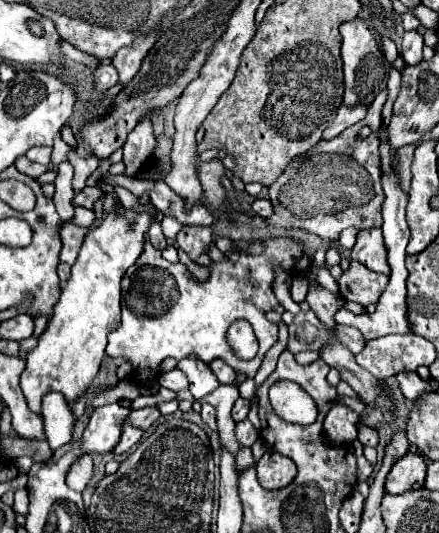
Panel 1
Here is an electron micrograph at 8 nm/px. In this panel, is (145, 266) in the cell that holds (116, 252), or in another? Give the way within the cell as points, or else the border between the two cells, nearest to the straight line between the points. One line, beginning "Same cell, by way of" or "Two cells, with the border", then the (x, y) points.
Two cells, with the border (108, 337), (114, 329), (120, 326), (121, 284), (123, 278), (126, 276), (128, 269), (136, 263), (138, 257), (144, 252), (145, 242), (148, 239)

